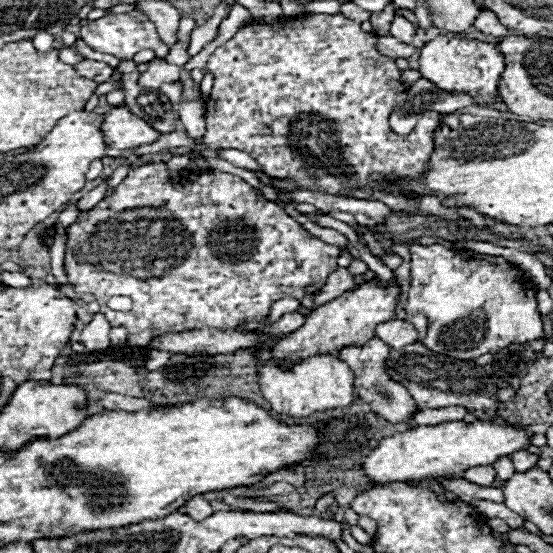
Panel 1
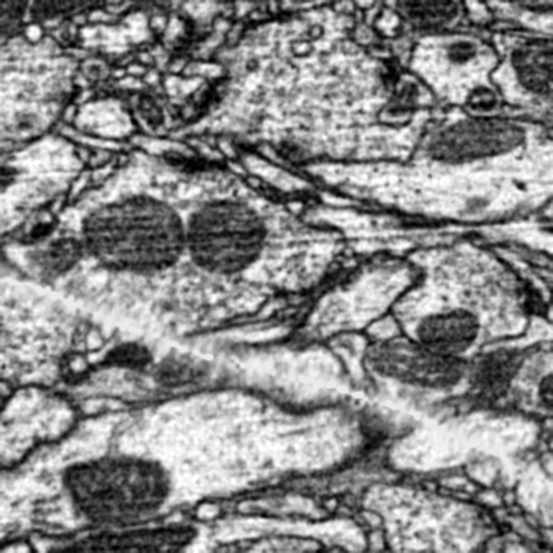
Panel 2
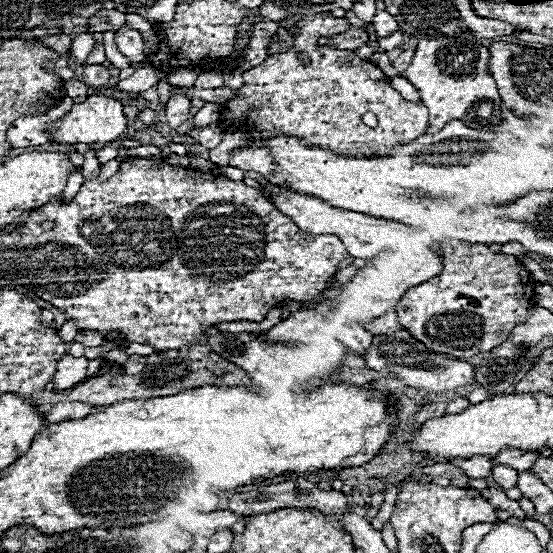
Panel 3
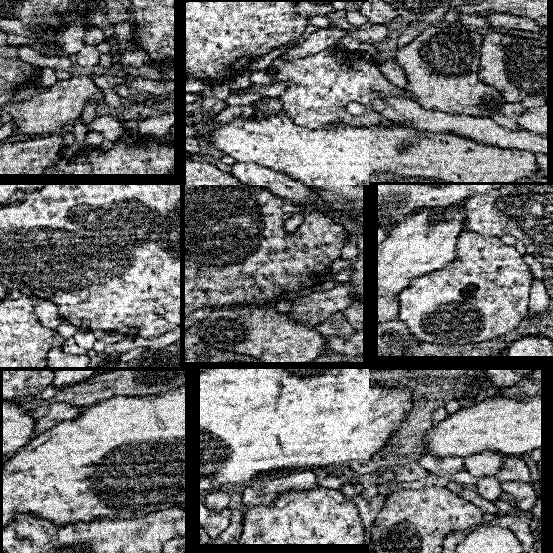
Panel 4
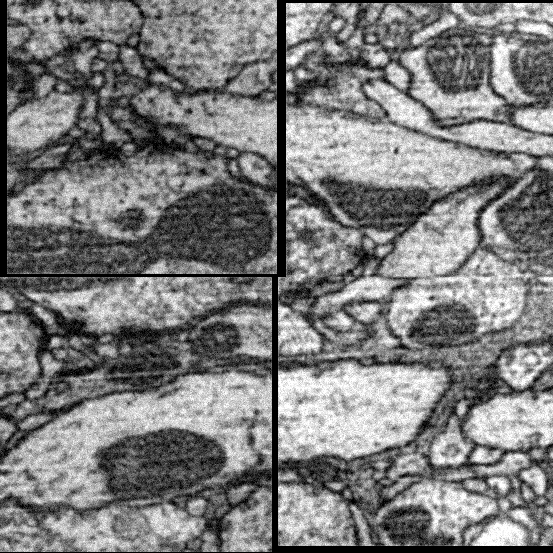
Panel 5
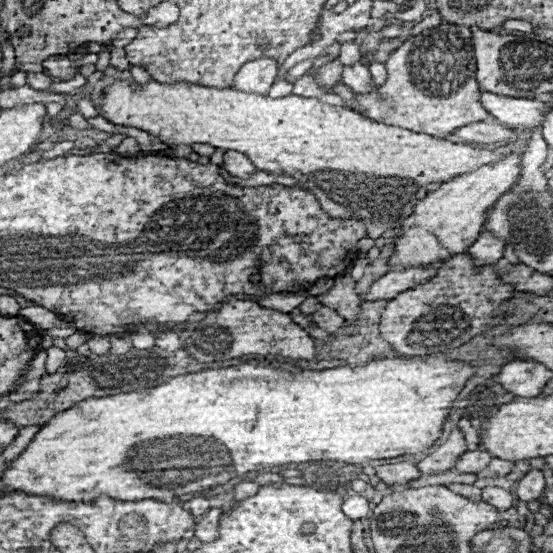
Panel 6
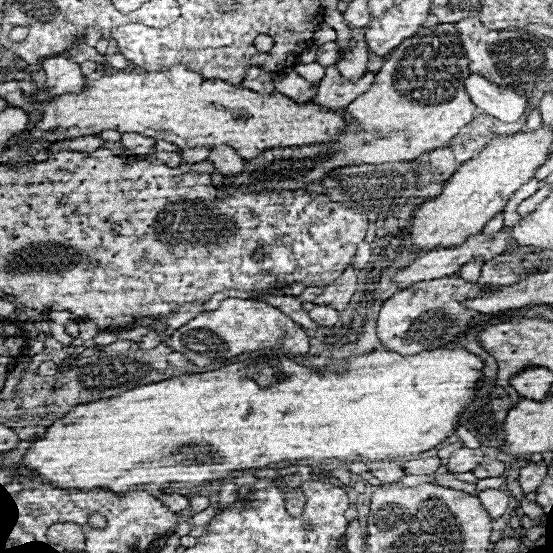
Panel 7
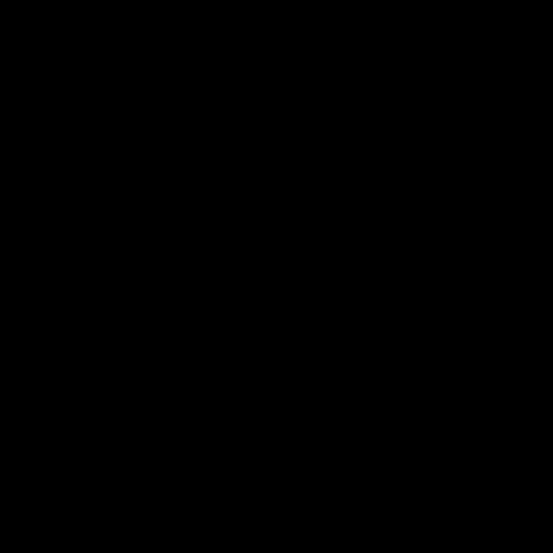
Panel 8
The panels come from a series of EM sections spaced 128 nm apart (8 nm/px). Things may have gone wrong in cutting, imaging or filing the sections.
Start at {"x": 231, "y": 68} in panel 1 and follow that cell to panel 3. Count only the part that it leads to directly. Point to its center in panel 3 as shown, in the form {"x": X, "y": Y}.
{"x": 324, "y": 103}

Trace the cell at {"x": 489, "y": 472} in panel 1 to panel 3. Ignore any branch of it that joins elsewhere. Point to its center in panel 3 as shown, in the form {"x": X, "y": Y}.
{"x": 474, "y": 467}

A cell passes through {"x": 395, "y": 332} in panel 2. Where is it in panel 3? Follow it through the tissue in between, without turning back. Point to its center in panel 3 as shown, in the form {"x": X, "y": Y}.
{"x": 385, "y": 326}

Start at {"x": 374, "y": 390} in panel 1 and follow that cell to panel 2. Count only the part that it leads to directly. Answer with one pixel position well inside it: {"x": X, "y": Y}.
{"x": 351, "y": 347}

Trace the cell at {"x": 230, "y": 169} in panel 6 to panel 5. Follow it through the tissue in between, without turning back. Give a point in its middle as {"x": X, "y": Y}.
{"x": 256, "y": 170}

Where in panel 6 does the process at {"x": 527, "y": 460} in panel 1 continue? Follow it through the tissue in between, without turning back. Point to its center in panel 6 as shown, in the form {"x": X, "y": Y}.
{"x": 470, "y": 462}

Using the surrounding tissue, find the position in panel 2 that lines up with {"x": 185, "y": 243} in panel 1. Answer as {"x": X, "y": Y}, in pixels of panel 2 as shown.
{"x": 179, "y": 241}

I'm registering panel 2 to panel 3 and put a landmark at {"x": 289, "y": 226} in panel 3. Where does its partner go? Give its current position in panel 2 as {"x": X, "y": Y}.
{"x": 288, "y": 218}

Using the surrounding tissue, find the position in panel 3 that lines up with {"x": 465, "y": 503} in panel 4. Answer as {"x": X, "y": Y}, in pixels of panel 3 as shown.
{"x": 483, "y": 497}

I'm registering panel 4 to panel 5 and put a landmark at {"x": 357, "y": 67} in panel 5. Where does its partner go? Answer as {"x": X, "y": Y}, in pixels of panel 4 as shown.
{"x": 349, "y": 66}

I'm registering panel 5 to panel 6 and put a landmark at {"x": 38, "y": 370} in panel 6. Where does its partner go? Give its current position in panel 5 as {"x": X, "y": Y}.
{"x": 33, "y": 369}

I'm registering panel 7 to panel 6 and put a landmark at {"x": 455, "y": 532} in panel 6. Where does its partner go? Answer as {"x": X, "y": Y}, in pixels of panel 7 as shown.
{"x": 455, "y": 532}

